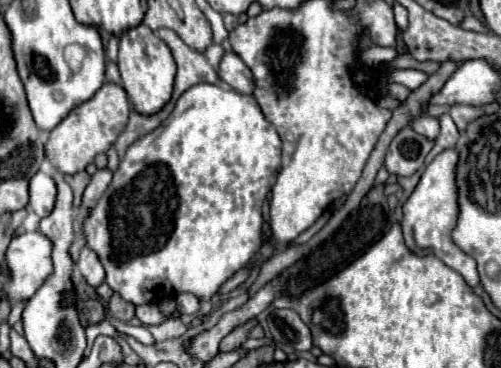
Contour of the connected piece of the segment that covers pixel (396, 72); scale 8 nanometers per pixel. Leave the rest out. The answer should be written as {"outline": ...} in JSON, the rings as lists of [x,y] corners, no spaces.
{"outline":[[[394,69],[389,74],[389,82],[403,84],[408,89],[418,89],[426,79],[428,75],[416,69]]]}

